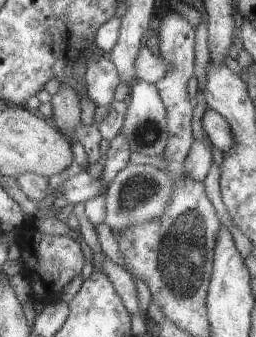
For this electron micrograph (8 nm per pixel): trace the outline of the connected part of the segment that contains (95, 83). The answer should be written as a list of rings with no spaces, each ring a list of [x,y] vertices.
[[[93,57],[87,62],[85,77],[87,93],[96,105],[111,104],[114,91],[121,83],[116,65],[106,57]]]

